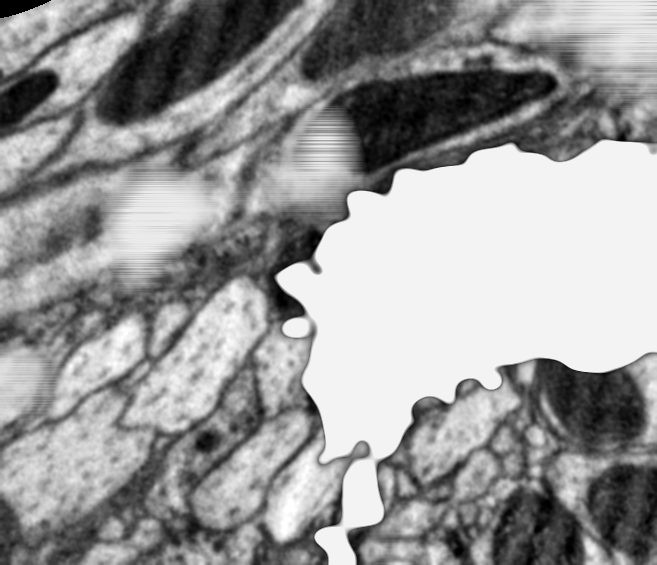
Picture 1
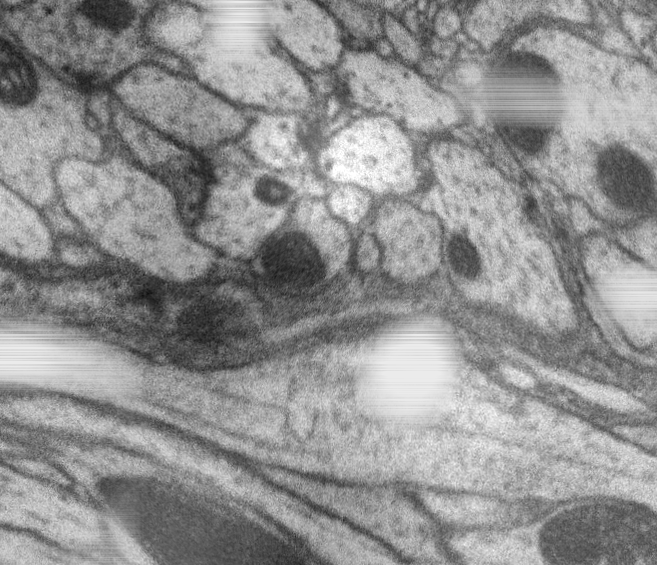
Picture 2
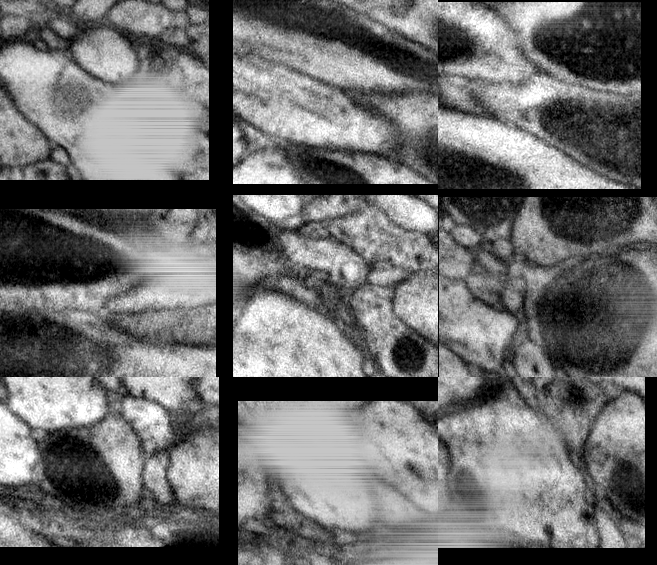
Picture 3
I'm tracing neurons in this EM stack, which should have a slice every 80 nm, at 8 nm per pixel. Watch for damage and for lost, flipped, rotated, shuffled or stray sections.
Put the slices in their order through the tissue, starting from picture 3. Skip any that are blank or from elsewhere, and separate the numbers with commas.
3, 1, 2

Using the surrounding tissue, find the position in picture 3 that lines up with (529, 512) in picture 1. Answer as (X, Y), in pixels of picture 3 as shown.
(480, 207)

